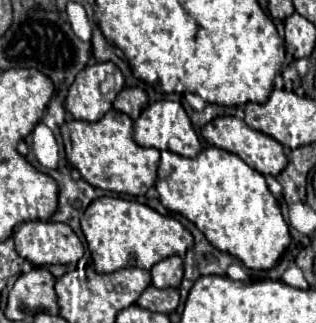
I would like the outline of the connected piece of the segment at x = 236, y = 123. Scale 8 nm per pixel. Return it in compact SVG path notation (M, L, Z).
M221 116L221 118L215 118L211 120L203 130L201 130L201 136L207 144L211 146L217 146L217 148L223 148L231 154L237 154L245 164L249 164L251 168L255 168L257 172L261 174L271 174L271 176L277 176L285 166L287 166L287 156L285 156L285 150L283 146L273 140L271 136L263 134L263 132L257 132L257 130L251 130L241 118L235 118L235 116Z

